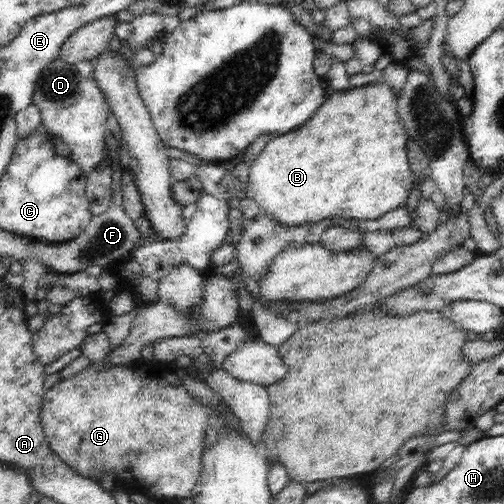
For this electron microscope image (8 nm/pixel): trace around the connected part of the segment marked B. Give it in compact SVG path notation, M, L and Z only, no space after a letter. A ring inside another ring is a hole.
M385 82L350 87L331 94L304 126L286 135L275 135L251 162L246 196L258 204L260 213L288 226L311 224L324 218L376 220L407 202L413 187L408 158L408 134L397 114L398 97Z

